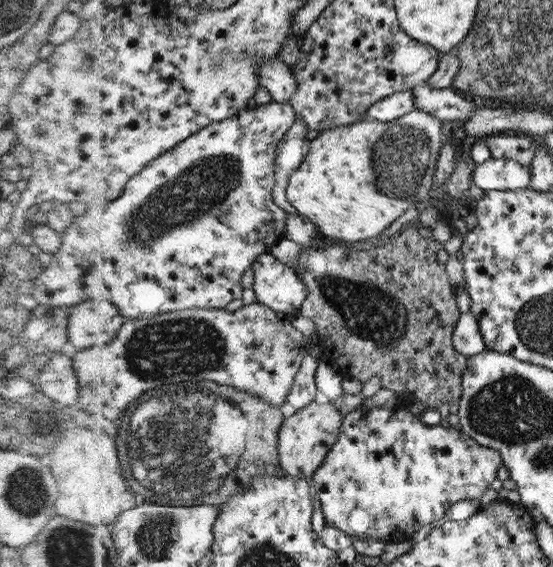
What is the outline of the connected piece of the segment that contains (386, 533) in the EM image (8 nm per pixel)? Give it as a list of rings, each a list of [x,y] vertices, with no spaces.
[[[358,407],[355,411],[346,415],[345,423],[342,424],[340,441],[338,441],[333,451],[329,453],[329,457],[326,458],[324,465],[316,471],[316,477],[313,477],[313,479],[315,480],[317,495],[323,505],[326,524],[329,523],[329,525],[341,529],[344,533],[350,535],[352,539],[382,538],[391,543],[396,543],[410,541],[418,529],[423,525],[432,523],[432,521],[441,519],[444,513],[457,501],[462,501],[462,499],[479,499],[482,493],[484,493],[496,479],[498,469],[503,466],[503,463],[504,459],[502,459],[500,452],[478,444],[476,440],[473,440],[466,433],[462,432],[459,426],[451,429],[446,429],[446,427],[441,425],[428,426],[422,423],[420,417],[414,417],[408,409],[388,411],[388,409],[382,409],[382,407],[372,409]]]

